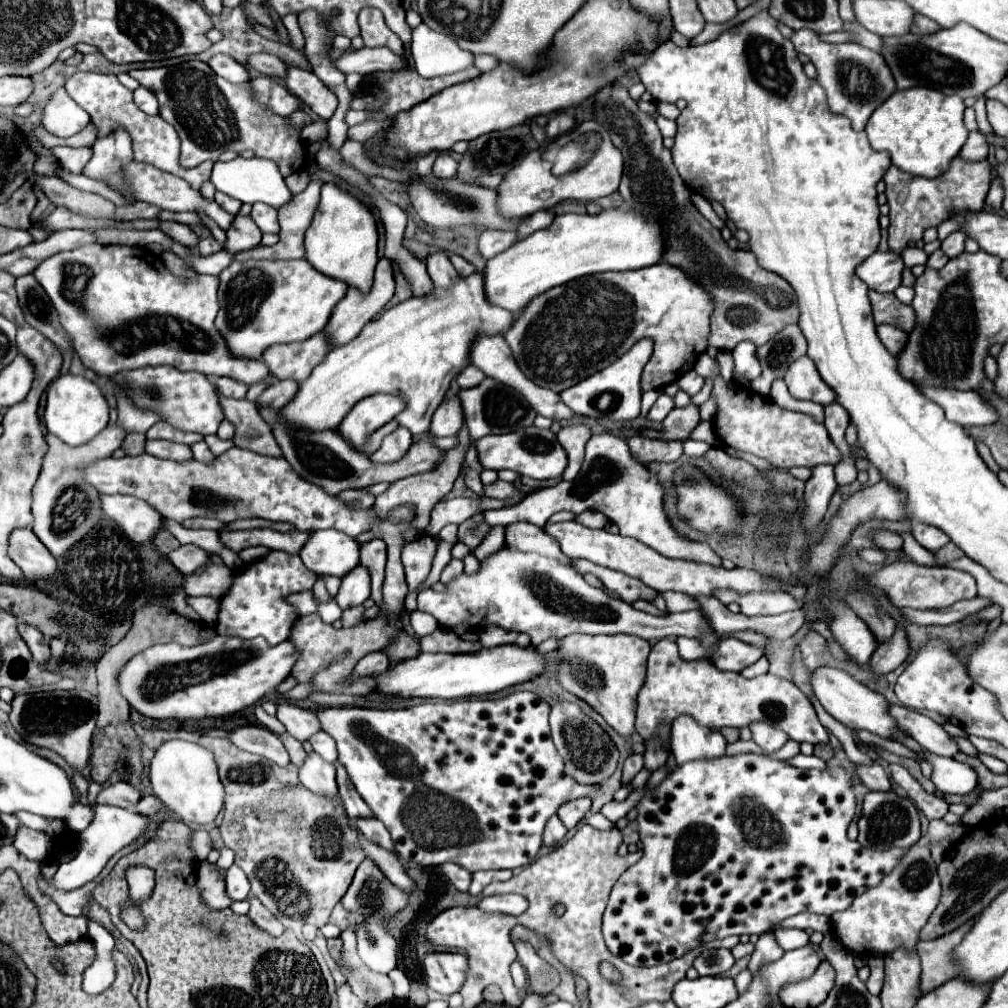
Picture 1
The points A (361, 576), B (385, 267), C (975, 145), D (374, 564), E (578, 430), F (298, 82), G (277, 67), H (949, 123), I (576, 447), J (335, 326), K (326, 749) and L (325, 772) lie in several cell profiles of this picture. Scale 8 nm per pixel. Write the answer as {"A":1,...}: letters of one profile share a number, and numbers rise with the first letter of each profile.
{"A":1,"B":2,"C":3,"D":4,"E":5,"F":6,"G":7,"H":8,"I":5,"J":2,"K":9,"L":10}

